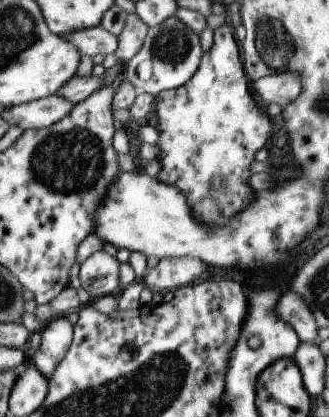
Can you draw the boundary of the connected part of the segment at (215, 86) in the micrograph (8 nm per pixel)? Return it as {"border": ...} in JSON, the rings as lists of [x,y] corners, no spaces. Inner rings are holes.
{"border":[[[230,23],[219,26],[214,31],[213,44],[203,54],[194,76],[180,88],[163,91],[155,96],[155,110],[151,123],[159,134],[155,145],[160,148],[160,172],[156,180],[176,186],[186,194],[188,206],[192,208],[198,224],[218,224],[222,226],[232,214],[246,208],[254,194],[248,186],[252,162],[268,147],[268,136],[272,134],[272,122],[264,110],[260,110],[250,94],[247,74],[240,59],[234,28]]]}

